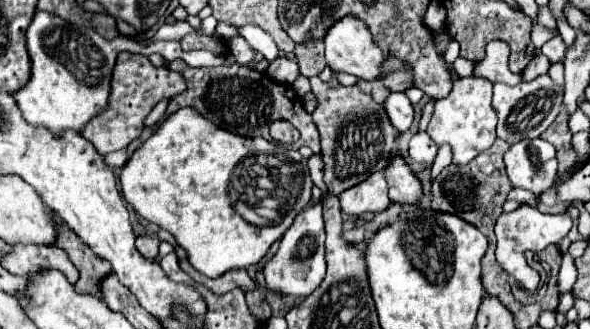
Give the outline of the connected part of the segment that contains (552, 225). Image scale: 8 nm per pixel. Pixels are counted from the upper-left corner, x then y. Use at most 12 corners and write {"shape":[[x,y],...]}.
{"shape":[[527,204],[495,224],[497,262],[525,290],[539,272],[525,250],[539,252],[567,236],[565,214],[543,214]]}

